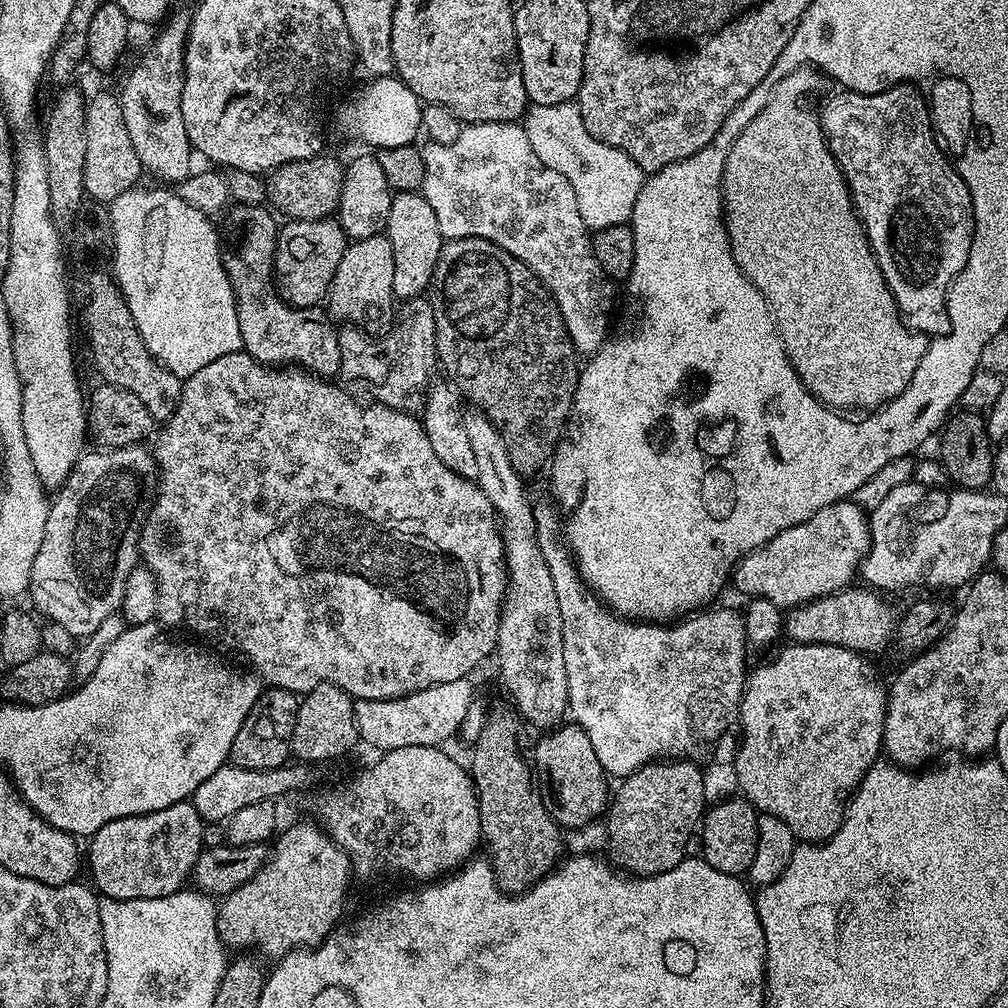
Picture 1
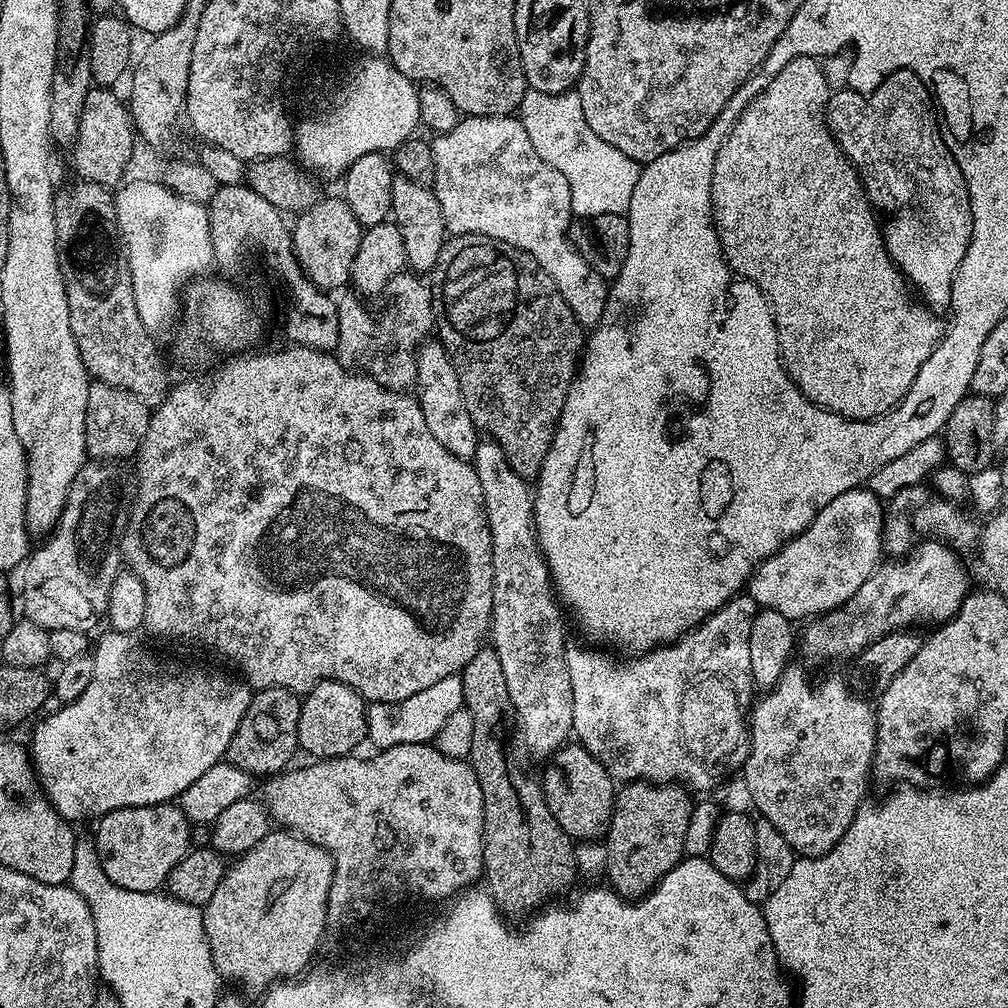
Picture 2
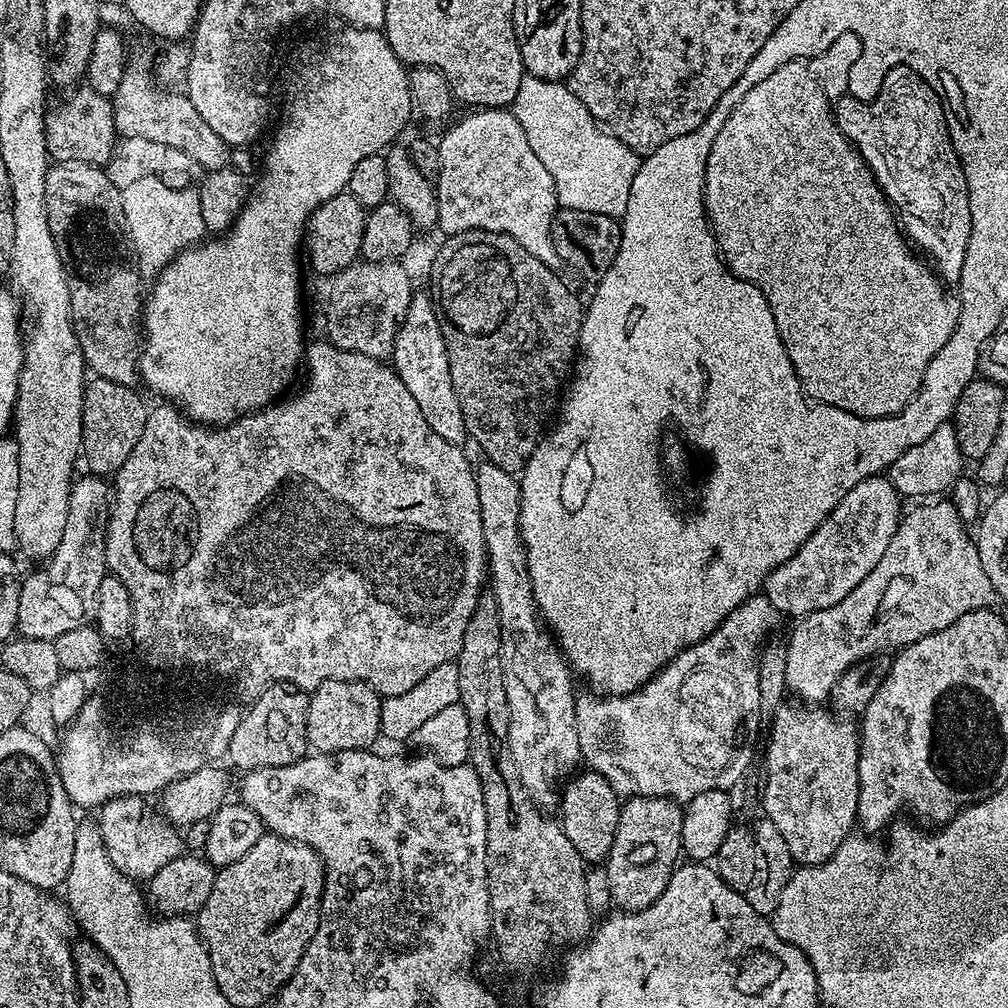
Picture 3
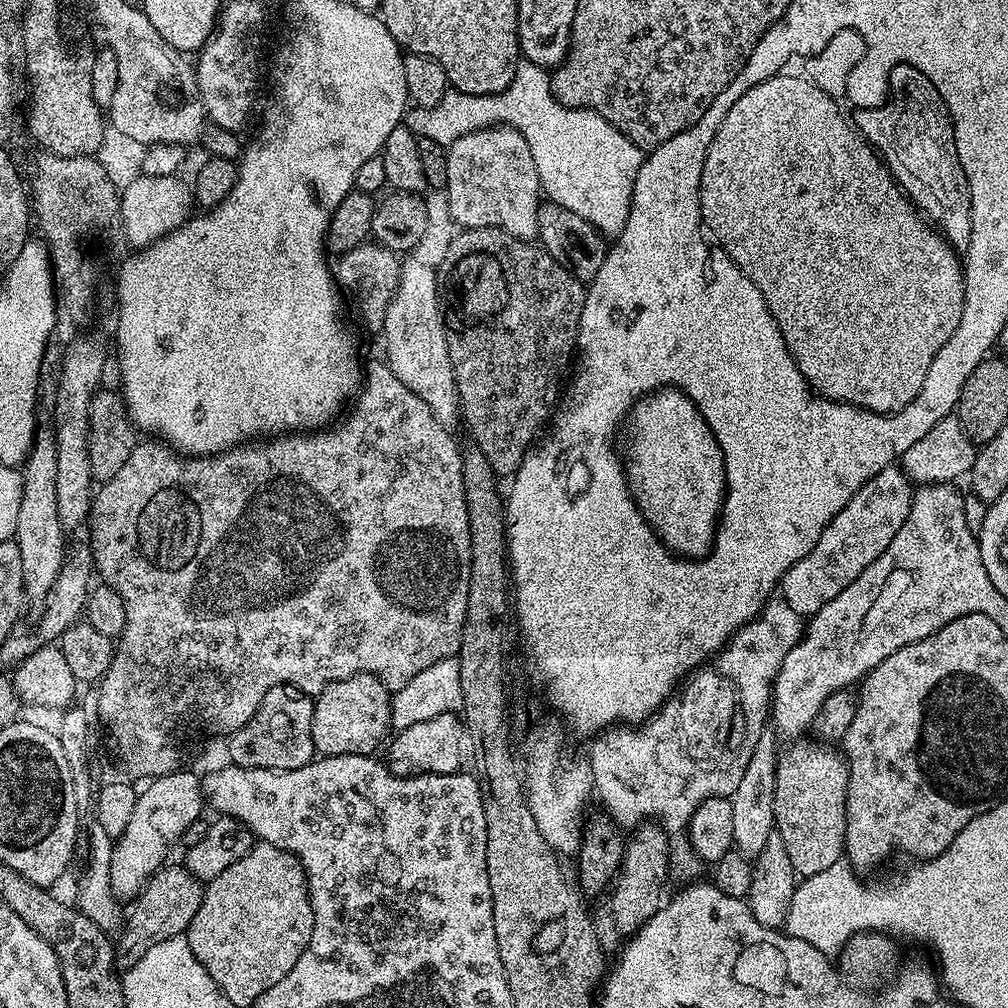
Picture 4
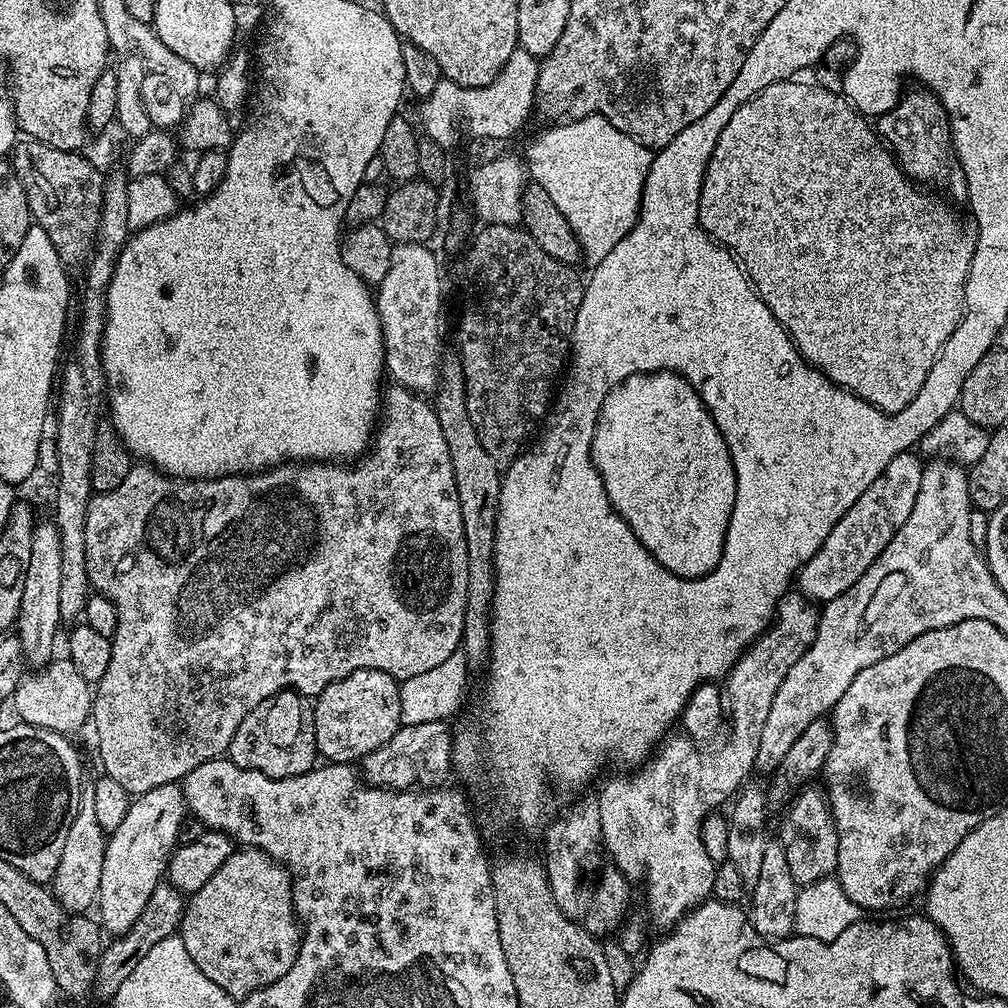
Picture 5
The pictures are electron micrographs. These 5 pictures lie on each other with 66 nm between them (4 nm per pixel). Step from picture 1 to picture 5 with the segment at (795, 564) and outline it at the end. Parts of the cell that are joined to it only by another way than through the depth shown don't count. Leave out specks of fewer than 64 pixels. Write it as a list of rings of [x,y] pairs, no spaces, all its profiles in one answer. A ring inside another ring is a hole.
[[[912,450],[898,454],[898,458],[890,458],[890,466],[886,466],[886,470],[882,470],[882,474],[870,482],[862,498],[858,498],[858,502],[854,502],[854,506],[842,514],[834,530],[830,530],[830,538],[822,542],[818,554],[801,566],[798,588],[805,597],[816,602],[833,600],[838,598],[838,594],[850,590],[850,586],[854,586],[854,582],[866,574],[878,554],[882,554],[894,534],[898,534],[902,522],[910,518],[914,498],[918,498],[918,486],[922,486],[924,465],[925,461]]]

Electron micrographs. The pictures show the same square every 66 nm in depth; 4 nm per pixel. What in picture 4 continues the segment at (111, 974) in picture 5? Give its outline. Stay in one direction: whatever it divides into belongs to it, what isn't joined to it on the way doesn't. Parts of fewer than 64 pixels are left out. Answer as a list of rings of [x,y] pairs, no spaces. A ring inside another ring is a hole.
[[[182,864],[164,865],[153,874],[141,889],[140,895],[135,897],[128,922],[116,946],[116,954],[123,967],[129,968],[136,964],[150,950],[151,946],[167,938],[183,935],[193,921],[194,915],[201,906],[205,885],[194,878]]]

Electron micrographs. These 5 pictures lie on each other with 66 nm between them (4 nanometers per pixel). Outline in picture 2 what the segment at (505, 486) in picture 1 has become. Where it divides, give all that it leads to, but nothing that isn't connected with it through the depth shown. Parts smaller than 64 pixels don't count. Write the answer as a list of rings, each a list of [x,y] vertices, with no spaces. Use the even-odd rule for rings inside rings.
[[[487,438],[481,439],[476,447],[476,457],[470,461],[478,474],[478,482],[482,482],[482,498],[486,506],[486,518],[490,526],[490,542],[492,543],[492,569],[494,570],[494,594],[492,595],[492,626],[490,629],[490,644],[498,654],[498,662],[502,662],[502,674],[506,678],[506,690],[510,690],[510,702],[516,711],[515,731],[518,733],[518,740],[524,743],[524,748],[532,756],[537,756],[541,762],[547,761],[559,748],[569,743],[573,735],[572,723],[574,722],[574,690],[570,690],[570,670],[566,666],[566,639],[564,640],[564,620],[560,617],[562,613],[558,597],[553,589],[548,574],[548,564],[540,549],[540,543],[536,540],[536,522],[534,519],[534,496],[530,491],[529,481],[524,480],[514,470],[510,470],[510,462],[506,462],[506,456],[500,446]]]

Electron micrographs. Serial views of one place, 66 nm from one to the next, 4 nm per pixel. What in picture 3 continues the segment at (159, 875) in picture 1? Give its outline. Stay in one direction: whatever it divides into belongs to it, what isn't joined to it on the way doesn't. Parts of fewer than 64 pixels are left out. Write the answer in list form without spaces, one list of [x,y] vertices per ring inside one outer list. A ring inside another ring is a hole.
[[[119,796],[110,802],[100,805],[98,820],[104,823],[105,844],[110,862],[127,876],[129,880],[147,882],[162,869],[162,866],[182,854],[182,836],[167,820],[157,819],[156,844],[143,844],[144,840],[144,804],[143,796]]]

